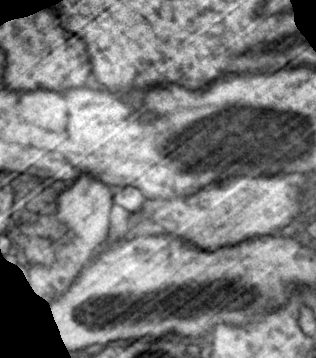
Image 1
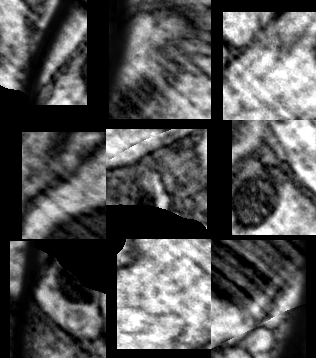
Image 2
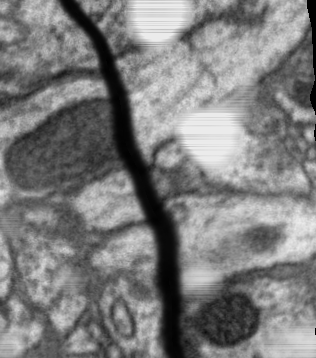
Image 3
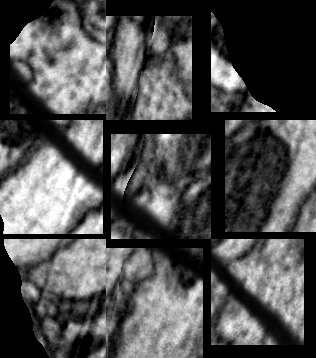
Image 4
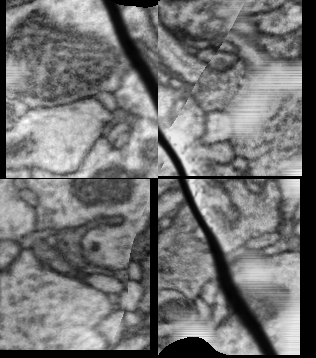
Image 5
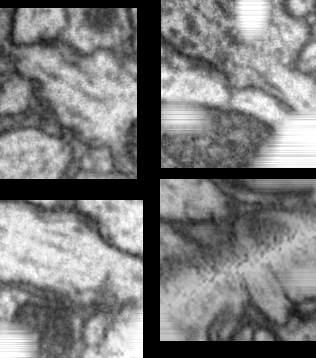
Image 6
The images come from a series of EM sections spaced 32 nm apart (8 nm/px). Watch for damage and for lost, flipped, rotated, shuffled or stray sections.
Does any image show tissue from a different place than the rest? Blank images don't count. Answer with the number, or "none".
5

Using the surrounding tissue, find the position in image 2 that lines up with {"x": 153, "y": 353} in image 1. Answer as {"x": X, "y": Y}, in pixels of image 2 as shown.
{"x": 241, "y": 189}

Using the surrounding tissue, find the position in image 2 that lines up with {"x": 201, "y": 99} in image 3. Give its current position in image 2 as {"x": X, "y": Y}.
{"x": 275, "y": 119}

